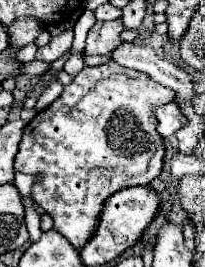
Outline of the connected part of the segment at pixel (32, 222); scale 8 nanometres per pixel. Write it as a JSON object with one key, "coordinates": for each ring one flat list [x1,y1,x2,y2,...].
{"coordinates":[[29,203,25,207,25,219,27,219,27,231,31,235,31,241,37,241,41,237,41,229,39,229,39,213,33,209,33,205]]}

